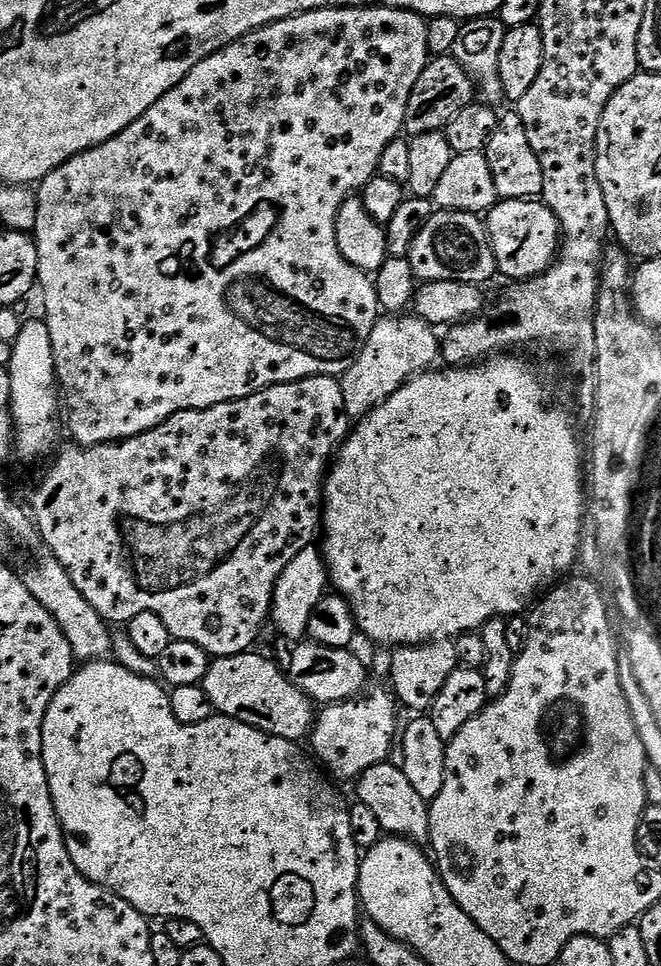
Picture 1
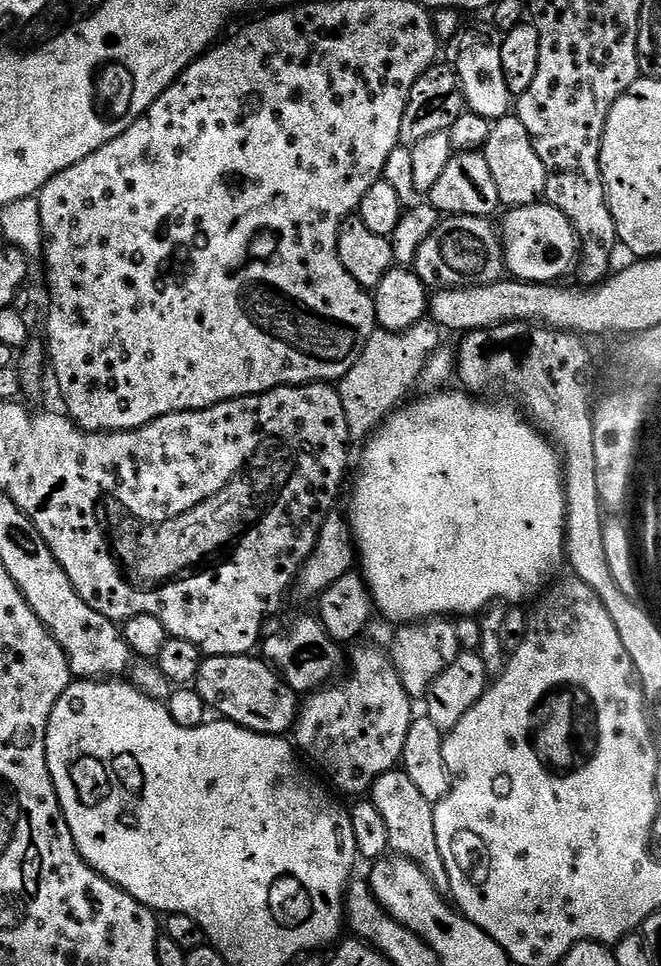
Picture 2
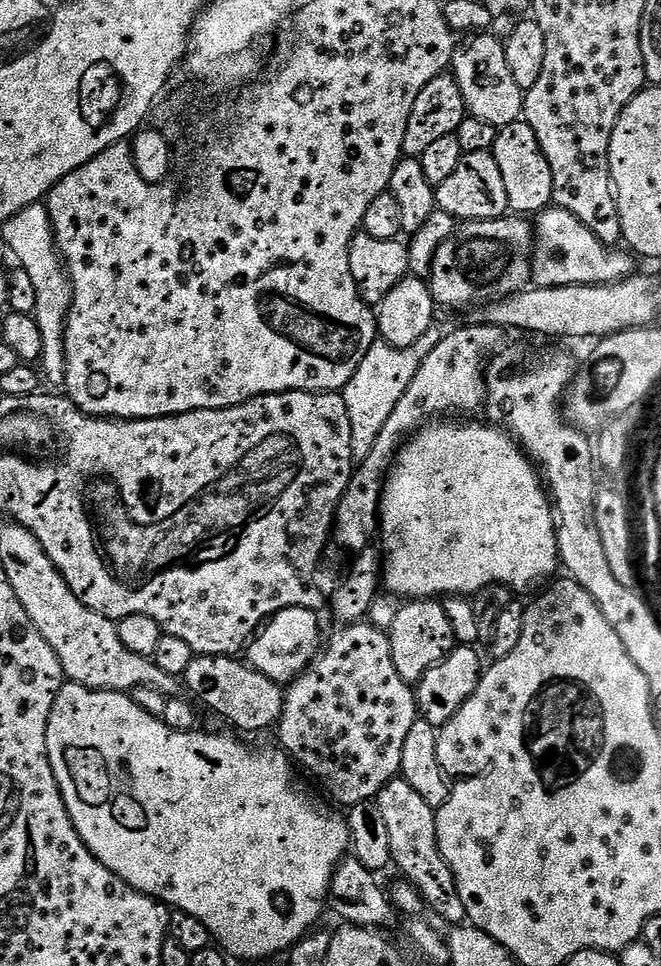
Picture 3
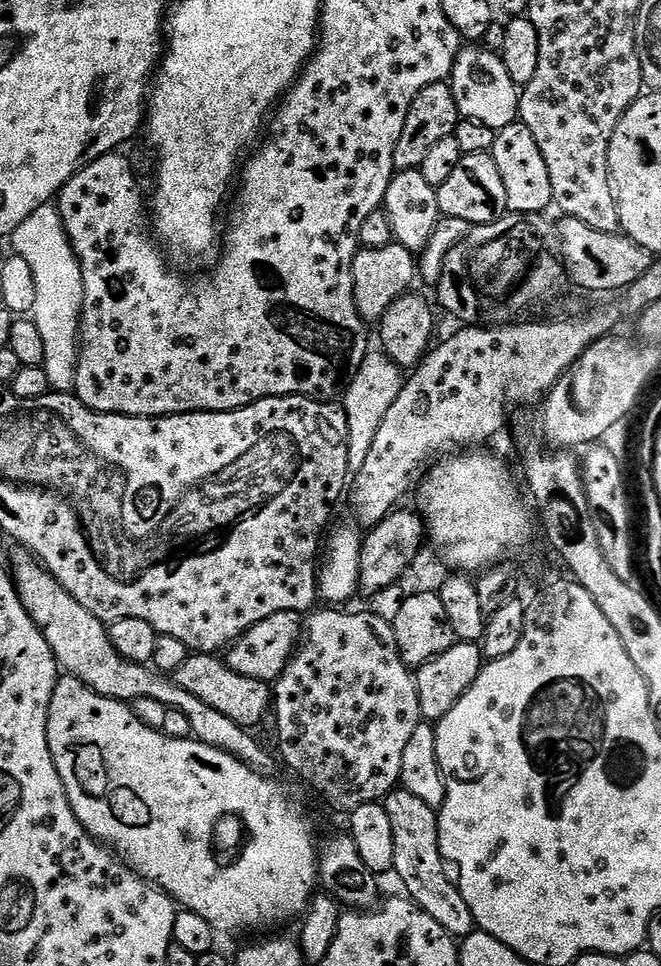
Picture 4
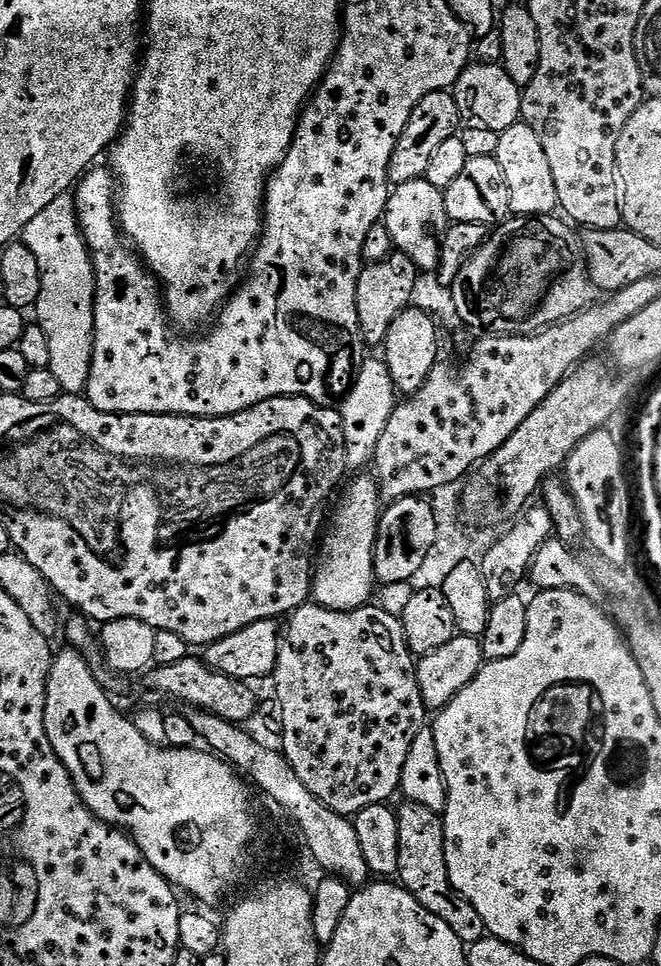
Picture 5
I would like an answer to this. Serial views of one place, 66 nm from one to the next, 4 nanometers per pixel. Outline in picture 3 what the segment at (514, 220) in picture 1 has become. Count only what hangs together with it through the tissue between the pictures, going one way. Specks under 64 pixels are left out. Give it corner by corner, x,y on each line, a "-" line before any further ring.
549,206
534,220
534,251
531,283
537,288
575,284
616,284
637,271
637,261
628,250
603,244
581,220
564,208

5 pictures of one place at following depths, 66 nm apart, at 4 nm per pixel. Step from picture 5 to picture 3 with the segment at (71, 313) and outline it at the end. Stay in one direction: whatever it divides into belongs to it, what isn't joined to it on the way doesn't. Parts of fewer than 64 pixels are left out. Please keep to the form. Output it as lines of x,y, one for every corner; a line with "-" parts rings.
47,203
31,204
26,206
26,210
14,214
14,218
10,218
2,226
2,235
6,238
6,246
10,246
13,261
24,267
24,272
28,275
26,284
32,288
36,299
34,315
42,334
42,354
38,364
42,369
43,379
56,386
63,385
66,374
64,323
68,321
72,284
64,270
64,261
56,251
56,236
52,232

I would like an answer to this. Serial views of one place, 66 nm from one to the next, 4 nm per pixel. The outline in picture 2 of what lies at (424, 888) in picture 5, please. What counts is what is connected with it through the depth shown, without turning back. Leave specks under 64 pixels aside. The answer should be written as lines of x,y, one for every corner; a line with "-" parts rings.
393,770
382,774
372,783
370,799
378,814
386,821
388,847
397,856
412,860
432,880
435,888
444,890
448,886
446,866
438,850
438,834
434,834
434,806
422,798
414,782
403,770

